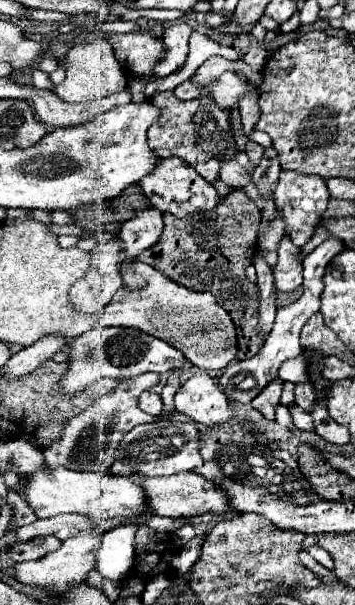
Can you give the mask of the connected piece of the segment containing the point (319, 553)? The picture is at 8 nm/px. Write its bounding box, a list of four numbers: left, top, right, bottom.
[307,546,333,570]

